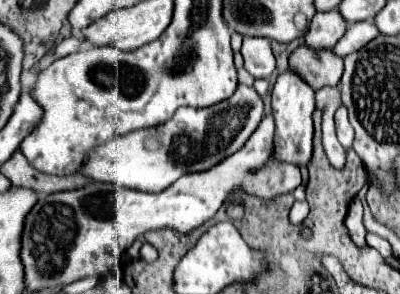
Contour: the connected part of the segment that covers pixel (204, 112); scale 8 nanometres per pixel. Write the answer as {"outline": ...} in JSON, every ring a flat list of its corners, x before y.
{"outline":[[239,85,229,99,213,107,181,107,163,125,113,137,113,141,107,141,93,151,81,173,93,181,115,183,141,191,163,191,183,173,205,171,237,153,257,129,261,117,263,101,257,91,253,87]]}

